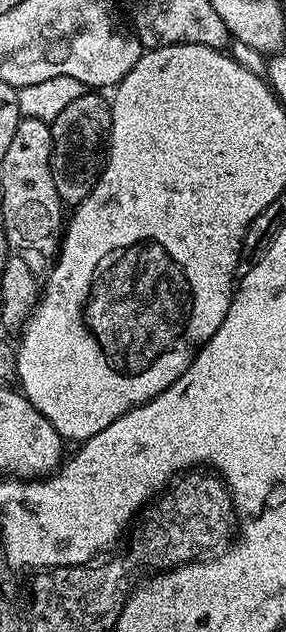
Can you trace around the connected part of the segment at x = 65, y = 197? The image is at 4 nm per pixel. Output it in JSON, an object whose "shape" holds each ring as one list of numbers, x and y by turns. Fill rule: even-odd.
{"shape":[[82,93,59,113,49,124,53,148,51,149,51,177,55,181,55,193,66,208,78,207,91,193,101,175,107,158,107,132,113,122,111,103,101,93]]}

